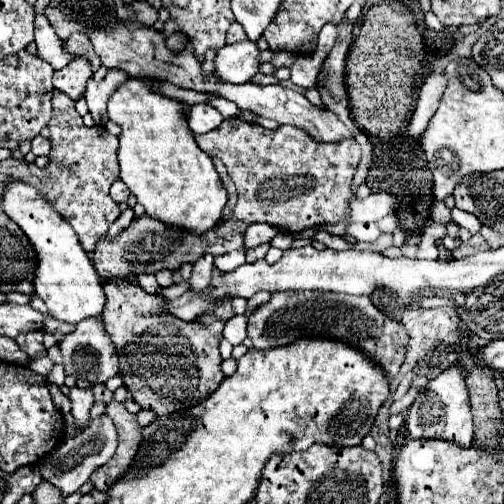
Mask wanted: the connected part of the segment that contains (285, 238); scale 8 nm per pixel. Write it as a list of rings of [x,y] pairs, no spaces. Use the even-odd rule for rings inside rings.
[[[279,232],[273,240],[271,240],[271,244],[275,246],[275,248],[281,248],[281,250],[289,250],[291,248],[291,244],[293,244],[293,240],[295,240],[295,236],[293,234],[287,234],[287,232]]]

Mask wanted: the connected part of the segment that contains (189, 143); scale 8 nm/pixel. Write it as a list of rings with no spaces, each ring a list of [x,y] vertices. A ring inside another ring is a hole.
[[[129,78],[109,96],[107,114],[109,120],[121,126],[121,180],[137,196],[145,214],[195,234],[203,234],[217,226],[227,202],[227,190],[223,188],[211,158],[195,144],[185,104],[155,92],[143,80]]]

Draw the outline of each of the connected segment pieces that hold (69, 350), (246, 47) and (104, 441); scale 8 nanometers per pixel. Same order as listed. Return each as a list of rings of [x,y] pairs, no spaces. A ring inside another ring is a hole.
[[[85,318],[75,326],[75,332],[67,334],[61,342],[61,354],[63,354],[63,368],[65,374],[71,374],[75,378],[83,378],[87,382],[99,382],[105,384],[109,378],[119,376],[119,358],[117,350],[113,346],[111,336],[105,332],[105,326],[99,318]]]
[[[243,40],[231,46],[223,46],[215,58],[215,72],[221,80],[233,84],[249,82],[261,66],[259,48],[251,40]]]
[[[103,414],[99,418],[93,418],[89,428],[85,428],[77,438],[63,440],[51,454],[47,454],[41,460],[41,476],[53,486],[59,486],[63,490],[63,498],[67,498],[69,494],[79,490],[91,478],[91,474],[99,470],[99,466],[107,464],[113,458],[115,450],[117,450],[117,428],[111,422],[111,418]]]

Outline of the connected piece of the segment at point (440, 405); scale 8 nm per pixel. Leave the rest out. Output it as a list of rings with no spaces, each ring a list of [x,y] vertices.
[[[457,362],[437,374],[425,390],[421,390],[409,408],[405,426],[411,438],[441,438],[451,440],[461,446],[471,446],[473,442],[473,418],[471,418],[471,404],[469,404],[469,392],[465,384],[467,370],[463,370],[463,364]]]

